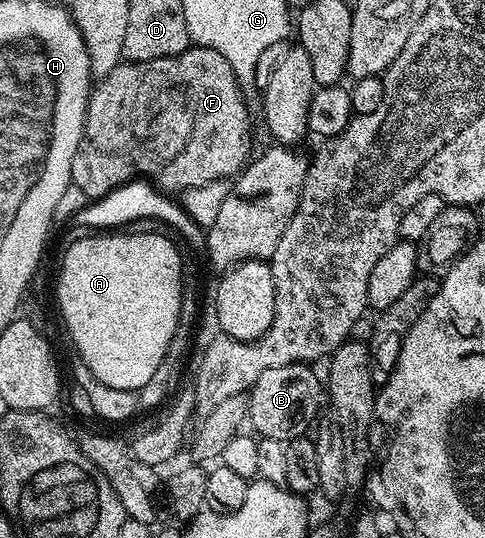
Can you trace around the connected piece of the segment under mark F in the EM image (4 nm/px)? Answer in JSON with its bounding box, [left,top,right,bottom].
[72,44,252,200]

